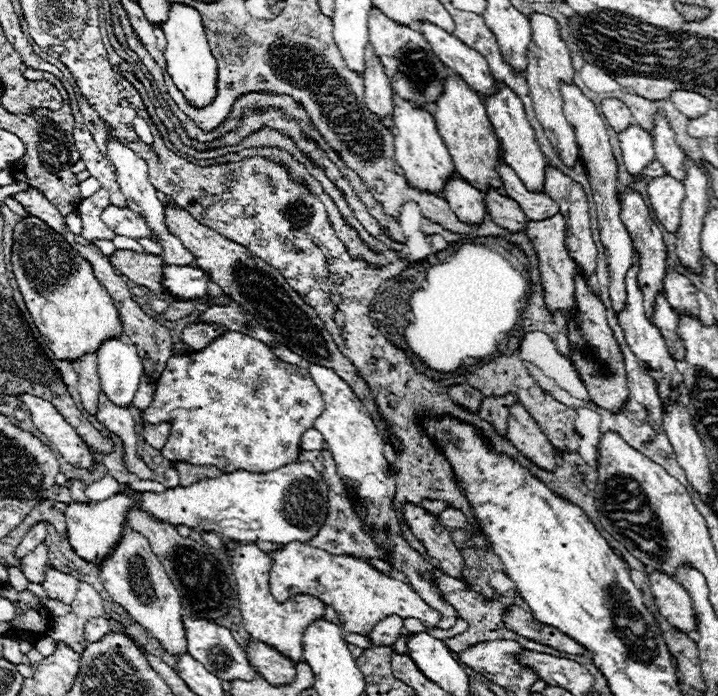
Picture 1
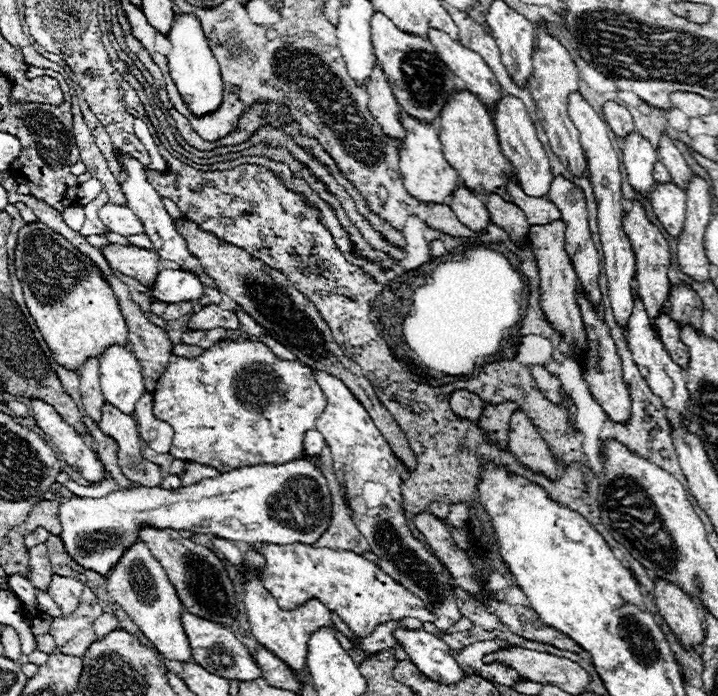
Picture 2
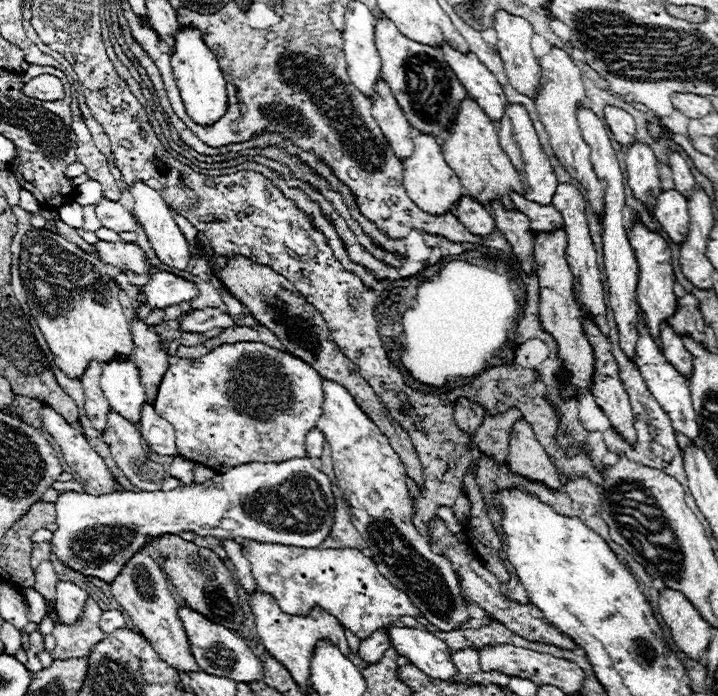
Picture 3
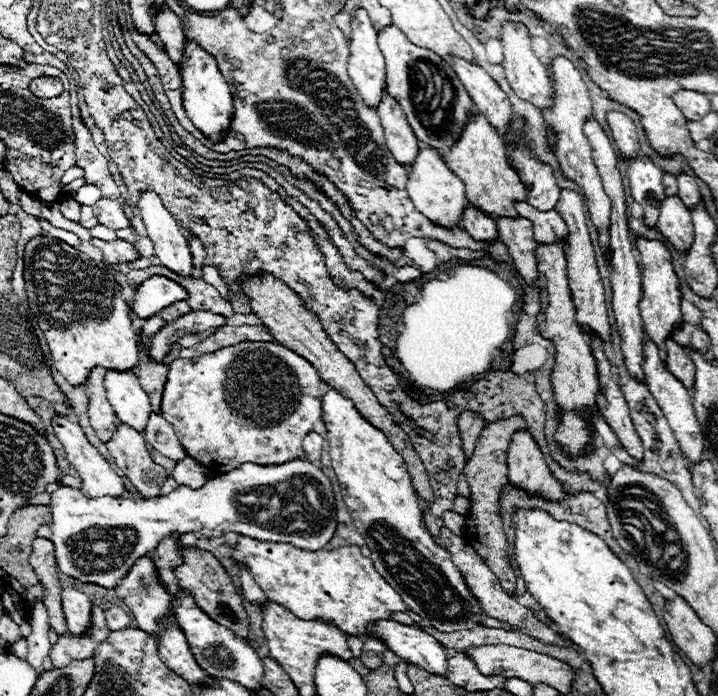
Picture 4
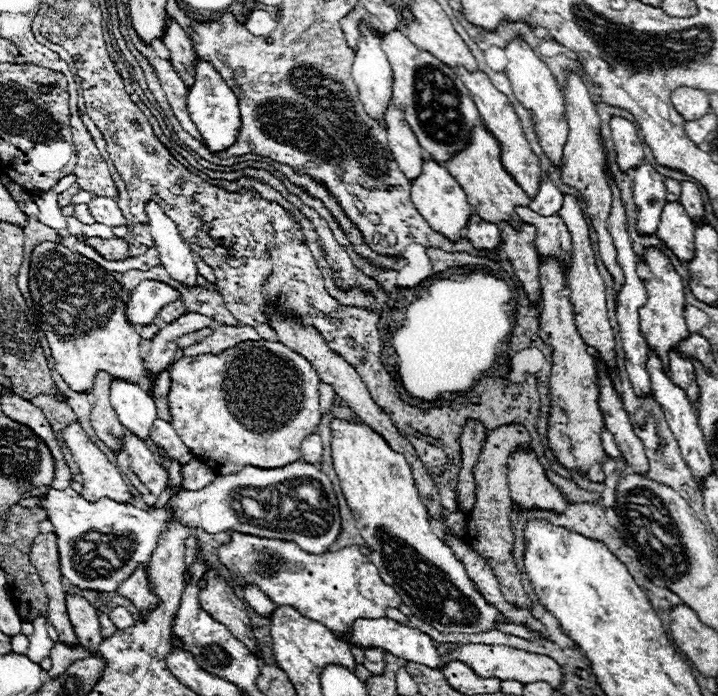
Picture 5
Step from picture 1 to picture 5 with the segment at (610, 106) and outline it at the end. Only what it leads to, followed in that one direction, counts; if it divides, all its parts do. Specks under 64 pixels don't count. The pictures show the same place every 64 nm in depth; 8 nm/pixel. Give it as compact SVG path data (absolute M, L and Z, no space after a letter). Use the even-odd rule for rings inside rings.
M612 116L610 128L612 128L614 148L616 148L616 162L624 172L628 172L634 166L638 166L644 158L638 132L634 124L622 116Z

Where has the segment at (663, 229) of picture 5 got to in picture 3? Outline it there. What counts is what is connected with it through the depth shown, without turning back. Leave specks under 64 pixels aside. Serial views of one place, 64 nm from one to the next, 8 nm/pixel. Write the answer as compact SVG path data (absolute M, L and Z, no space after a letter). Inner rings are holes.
M662 190L660 196L656 198L654 206L654 216L664 228L664 232L680 244L686 238L688 232L688 206L686 198L678 190Z

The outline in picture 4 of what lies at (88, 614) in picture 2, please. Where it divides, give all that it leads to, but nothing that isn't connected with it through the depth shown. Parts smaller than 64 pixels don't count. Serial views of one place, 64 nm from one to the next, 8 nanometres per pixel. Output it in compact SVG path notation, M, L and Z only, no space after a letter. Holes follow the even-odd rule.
M92 604L92 614L90 614L90 628L82 636L74 636L72 632L68 634L58 634L58 642L50 650L52 664L62 668L70 664L70 660L84 660L92 656L94 648L106 640L110 630L104 624L104 610Z

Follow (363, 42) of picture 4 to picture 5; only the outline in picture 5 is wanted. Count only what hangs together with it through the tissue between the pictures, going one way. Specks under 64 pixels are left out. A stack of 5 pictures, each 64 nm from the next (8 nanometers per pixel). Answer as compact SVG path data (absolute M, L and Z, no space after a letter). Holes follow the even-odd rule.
M366 24L360 26L358 48L352 62L352 78L360 92L366 112L382 122L384 110L392 98L392 68L380 48L380 38Z

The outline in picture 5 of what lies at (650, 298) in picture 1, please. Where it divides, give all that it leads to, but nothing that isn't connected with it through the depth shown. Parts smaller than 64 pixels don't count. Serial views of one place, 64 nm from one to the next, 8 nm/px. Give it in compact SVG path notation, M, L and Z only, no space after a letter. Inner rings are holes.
M654 246L644 248L644 262L648 264L652 278L644 282L648 290L648 300L640 308L640 328L648 346L658 352L664 368L668 370L668 352L678 346L678 340L682 340L682 336L688 336L688 328L684 320L684 304L686 304L684 286L682 286L682 278L676 274L676 270L670 264L670 258L660 248Z

